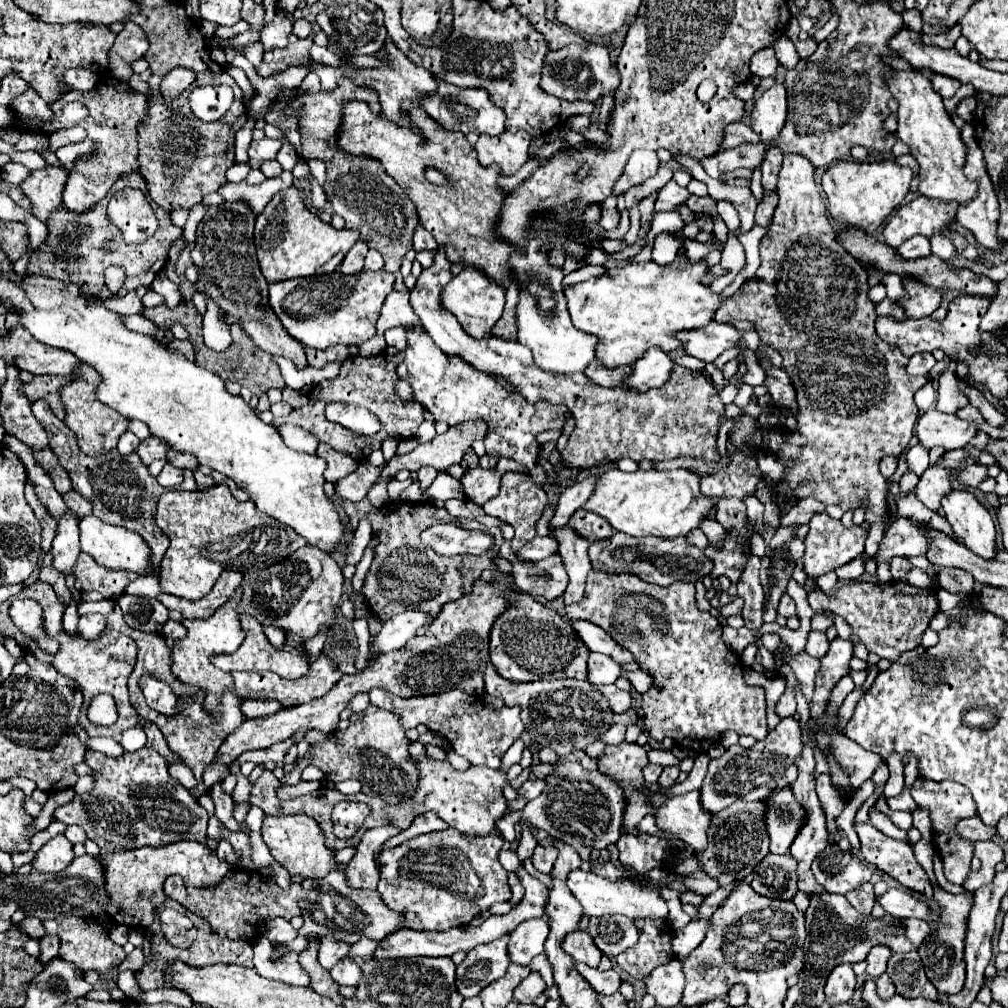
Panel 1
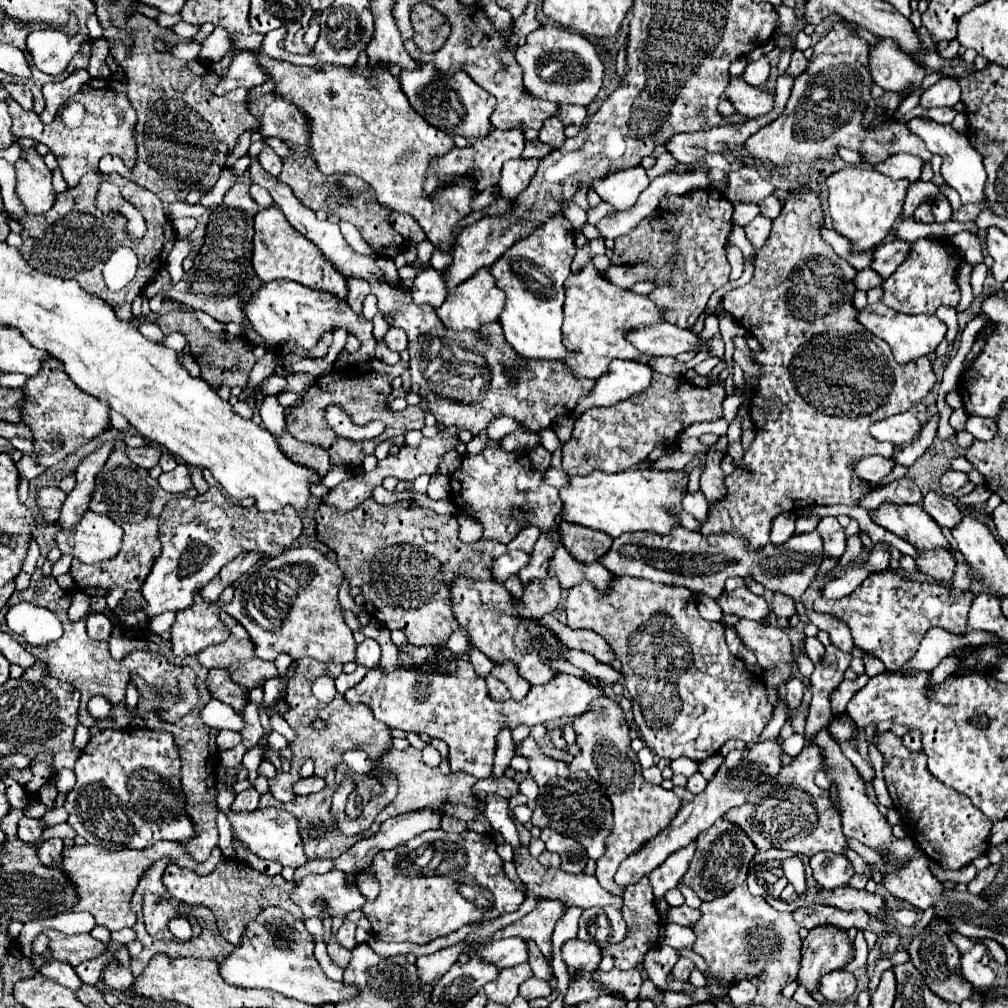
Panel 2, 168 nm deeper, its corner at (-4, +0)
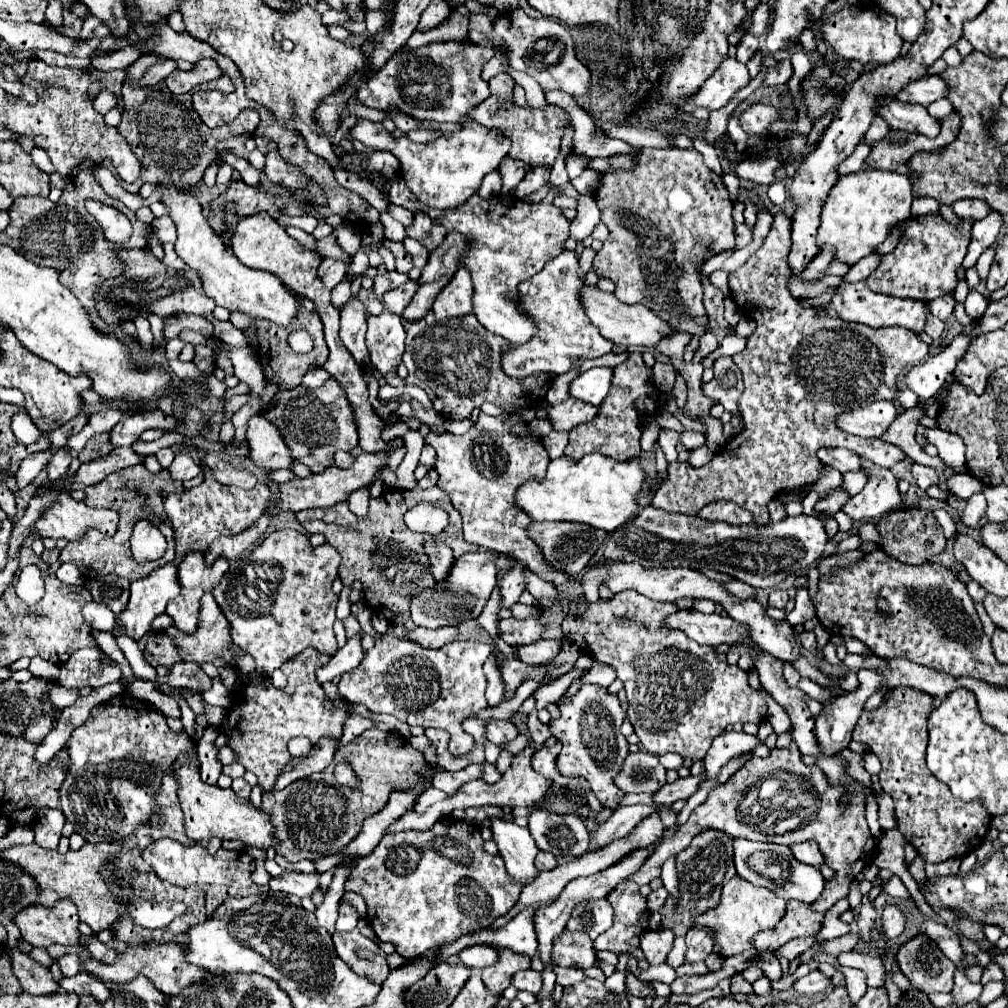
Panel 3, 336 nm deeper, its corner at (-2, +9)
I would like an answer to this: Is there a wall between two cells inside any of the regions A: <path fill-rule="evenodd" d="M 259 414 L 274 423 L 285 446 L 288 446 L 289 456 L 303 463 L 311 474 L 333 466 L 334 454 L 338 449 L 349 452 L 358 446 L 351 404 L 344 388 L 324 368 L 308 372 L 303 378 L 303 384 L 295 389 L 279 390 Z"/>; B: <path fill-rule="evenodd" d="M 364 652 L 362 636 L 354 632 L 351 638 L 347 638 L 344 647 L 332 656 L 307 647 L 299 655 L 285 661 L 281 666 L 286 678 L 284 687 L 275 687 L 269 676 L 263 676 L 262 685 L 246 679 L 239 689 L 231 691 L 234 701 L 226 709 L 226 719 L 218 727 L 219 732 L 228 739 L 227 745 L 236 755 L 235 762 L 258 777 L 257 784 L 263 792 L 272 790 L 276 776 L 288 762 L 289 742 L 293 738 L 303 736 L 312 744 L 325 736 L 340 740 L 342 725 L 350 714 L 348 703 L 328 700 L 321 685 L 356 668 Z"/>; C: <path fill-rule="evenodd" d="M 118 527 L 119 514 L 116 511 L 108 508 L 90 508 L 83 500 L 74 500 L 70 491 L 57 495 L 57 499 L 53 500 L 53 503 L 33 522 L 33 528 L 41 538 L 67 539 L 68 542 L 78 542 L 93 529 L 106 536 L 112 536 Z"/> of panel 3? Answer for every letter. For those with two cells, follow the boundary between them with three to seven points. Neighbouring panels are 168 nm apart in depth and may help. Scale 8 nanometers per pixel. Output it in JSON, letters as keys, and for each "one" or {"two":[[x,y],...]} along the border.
{"A":{"two":[[330,375],[319,386],[301,385]]},"B":{"two":[[331,656],[315,670],[314,678],[320,685]]},"C":"one"}

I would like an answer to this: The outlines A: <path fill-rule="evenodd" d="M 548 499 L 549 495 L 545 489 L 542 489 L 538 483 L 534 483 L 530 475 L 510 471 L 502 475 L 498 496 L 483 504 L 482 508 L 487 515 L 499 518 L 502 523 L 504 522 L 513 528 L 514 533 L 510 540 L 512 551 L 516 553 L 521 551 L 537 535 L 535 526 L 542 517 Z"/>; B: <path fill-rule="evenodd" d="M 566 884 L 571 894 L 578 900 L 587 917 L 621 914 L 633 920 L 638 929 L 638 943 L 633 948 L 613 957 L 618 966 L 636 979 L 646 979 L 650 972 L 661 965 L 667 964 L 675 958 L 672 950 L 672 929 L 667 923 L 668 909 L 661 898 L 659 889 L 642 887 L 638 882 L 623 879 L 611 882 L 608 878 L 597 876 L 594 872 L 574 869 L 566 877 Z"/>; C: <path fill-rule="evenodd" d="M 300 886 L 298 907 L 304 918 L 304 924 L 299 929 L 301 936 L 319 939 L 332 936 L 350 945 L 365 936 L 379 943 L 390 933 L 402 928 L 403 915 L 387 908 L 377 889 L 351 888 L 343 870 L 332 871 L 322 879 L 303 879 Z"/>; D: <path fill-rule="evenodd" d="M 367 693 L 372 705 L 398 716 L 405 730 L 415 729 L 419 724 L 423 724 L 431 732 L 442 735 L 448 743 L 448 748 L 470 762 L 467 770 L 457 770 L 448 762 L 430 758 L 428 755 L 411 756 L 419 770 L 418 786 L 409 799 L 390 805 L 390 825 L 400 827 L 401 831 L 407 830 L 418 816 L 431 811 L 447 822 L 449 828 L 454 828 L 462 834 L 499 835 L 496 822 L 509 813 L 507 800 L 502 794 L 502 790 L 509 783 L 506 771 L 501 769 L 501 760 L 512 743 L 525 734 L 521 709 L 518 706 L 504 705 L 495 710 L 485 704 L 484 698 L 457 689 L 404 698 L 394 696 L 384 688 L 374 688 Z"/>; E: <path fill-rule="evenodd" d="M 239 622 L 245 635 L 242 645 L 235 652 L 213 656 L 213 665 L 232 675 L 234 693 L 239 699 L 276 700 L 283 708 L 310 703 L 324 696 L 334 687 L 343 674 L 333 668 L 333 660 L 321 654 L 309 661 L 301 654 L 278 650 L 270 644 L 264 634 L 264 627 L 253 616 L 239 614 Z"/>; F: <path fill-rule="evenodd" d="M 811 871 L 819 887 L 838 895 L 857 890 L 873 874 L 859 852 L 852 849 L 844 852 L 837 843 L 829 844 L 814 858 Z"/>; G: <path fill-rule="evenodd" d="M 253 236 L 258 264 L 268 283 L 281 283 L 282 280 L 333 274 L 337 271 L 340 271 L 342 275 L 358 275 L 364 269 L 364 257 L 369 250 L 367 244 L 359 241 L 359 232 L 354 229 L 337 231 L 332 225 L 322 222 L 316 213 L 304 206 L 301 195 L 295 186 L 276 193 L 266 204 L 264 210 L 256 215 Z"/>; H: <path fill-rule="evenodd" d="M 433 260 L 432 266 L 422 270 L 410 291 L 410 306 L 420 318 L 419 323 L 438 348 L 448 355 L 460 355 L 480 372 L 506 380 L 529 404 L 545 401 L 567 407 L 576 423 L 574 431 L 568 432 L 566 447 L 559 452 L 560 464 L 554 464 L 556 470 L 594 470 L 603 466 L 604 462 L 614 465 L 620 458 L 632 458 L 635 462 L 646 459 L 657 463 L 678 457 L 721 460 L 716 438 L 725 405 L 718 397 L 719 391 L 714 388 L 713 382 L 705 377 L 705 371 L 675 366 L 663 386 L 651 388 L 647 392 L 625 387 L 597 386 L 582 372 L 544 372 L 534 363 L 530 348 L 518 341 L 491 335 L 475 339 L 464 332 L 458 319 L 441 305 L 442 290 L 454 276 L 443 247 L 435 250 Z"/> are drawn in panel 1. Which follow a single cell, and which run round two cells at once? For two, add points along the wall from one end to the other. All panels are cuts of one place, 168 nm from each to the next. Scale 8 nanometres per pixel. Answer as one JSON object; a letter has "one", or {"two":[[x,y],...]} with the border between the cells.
{"A":"one","B":{"two":[[665,920],[637,918],[633,921]]},"C":"one","D":{"two":[[470,765],[483,765],[491,769],[500,769]]},"E":{"two":[[309,661],[307,671],[294,679],[282,677],[266,670],[239,670],[229,673]]},"F":"one","G":{"two":[[358,241],[345,254],[338,266],[339,270]]},"H":"one"}

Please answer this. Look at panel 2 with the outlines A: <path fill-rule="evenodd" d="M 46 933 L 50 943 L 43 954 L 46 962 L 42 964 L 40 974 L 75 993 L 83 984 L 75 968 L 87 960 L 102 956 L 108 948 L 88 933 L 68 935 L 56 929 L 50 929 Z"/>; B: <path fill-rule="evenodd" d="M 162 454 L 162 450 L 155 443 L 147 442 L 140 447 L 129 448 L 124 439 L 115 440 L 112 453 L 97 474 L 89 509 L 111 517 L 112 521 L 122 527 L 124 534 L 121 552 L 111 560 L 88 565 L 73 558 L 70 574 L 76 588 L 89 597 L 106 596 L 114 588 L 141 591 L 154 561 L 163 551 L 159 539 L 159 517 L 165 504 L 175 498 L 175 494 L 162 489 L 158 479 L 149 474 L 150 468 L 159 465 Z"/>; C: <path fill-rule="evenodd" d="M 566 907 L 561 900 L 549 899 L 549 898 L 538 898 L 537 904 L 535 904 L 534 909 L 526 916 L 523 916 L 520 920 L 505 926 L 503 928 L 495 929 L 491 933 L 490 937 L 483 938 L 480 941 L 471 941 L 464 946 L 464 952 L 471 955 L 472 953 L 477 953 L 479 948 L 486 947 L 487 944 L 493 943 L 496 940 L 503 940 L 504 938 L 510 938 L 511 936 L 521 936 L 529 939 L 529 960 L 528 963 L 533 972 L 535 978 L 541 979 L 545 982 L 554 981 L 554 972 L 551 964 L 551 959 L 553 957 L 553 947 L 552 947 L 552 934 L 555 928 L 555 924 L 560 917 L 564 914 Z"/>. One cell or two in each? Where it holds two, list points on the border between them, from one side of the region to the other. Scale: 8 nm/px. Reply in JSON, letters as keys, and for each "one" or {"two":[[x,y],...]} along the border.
{"A":{"two":[[48,949],[55,957],[69,963],[74,968]]},"B":{"two":[[127,447],[127,457],[138,466],[148,470]]},"C":{"two":[[529,939],[539,949],[550,960]]}}

